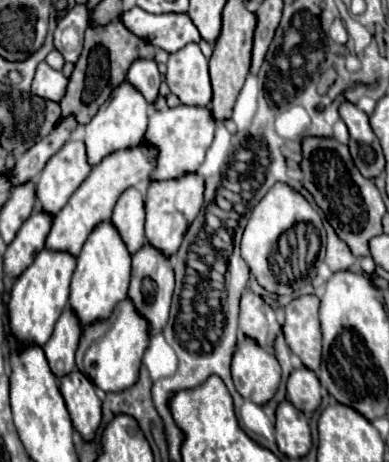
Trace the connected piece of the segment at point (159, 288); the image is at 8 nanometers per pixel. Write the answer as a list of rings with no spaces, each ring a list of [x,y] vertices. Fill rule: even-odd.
[[[144,243],[144,247],[132,257],[132,281],[128,297],[134,301],[138,311],[148,319],[152,335],[160,333],[168,321],[172,291],[174,291],[174,269],[170,257],[164,255],[160,249],[152,247],[150,243]]]

